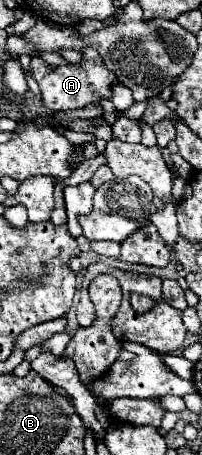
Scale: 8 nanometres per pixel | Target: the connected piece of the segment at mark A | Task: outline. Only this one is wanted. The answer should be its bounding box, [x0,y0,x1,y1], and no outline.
[31,49,117,111]

